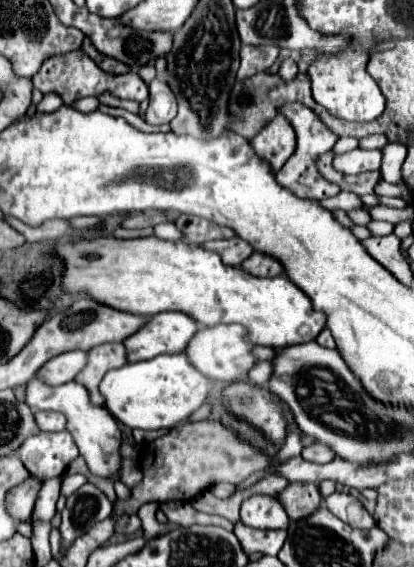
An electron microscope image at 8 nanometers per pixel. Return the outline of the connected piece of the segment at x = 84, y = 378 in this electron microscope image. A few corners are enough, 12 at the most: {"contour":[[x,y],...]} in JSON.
{"contour":[[124,344],[88,350],[88,362],[74,382],[88,390],[94,406],[104,406],[98,382],[126,364]]}

